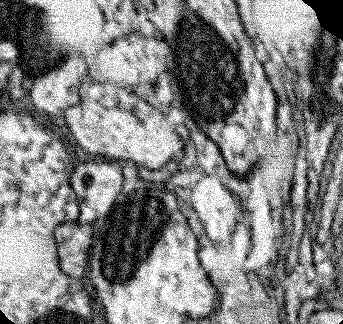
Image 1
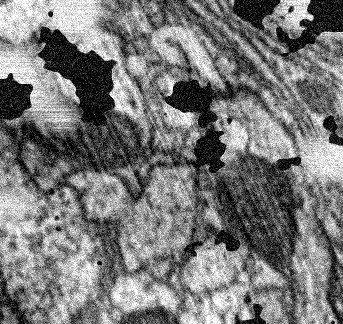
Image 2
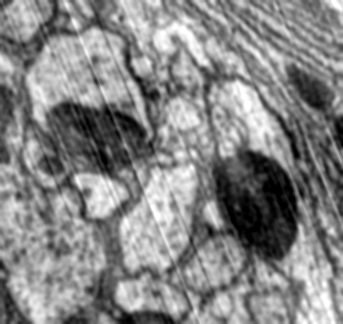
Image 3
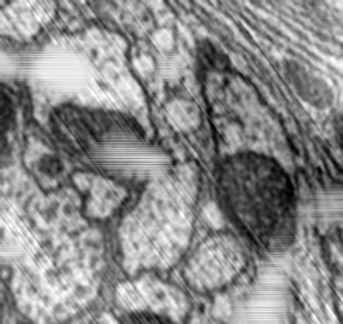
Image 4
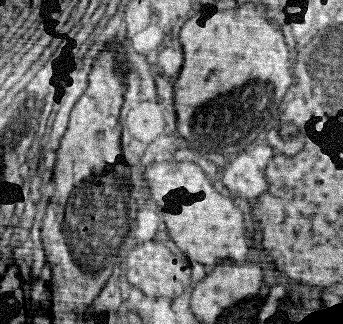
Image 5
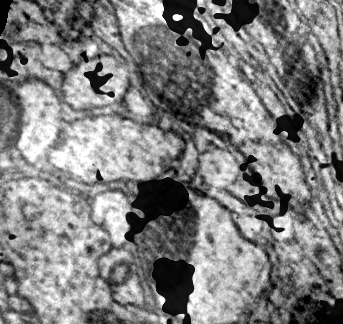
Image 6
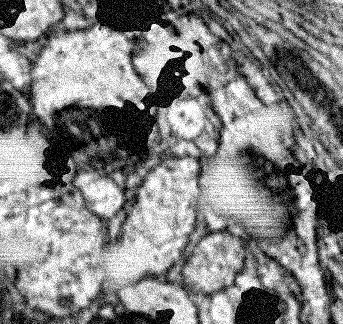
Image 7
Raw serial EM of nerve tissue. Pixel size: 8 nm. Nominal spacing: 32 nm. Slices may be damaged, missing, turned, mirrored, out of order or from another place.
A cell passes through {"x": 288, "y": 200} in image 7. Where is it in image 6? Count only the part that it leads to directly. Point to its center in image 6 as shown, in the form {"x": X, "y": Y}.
{"x": 184, "y": 70}

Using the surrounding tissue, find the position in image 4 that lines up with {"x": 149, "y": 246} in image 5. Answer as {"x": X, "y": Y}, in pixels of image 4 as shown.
{"x": 216, "y": 237}

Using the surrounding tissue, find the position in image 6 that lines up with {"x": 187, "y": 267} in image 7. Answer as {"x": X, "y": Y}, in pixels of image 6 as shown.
{"x": 80, "y": 106}

